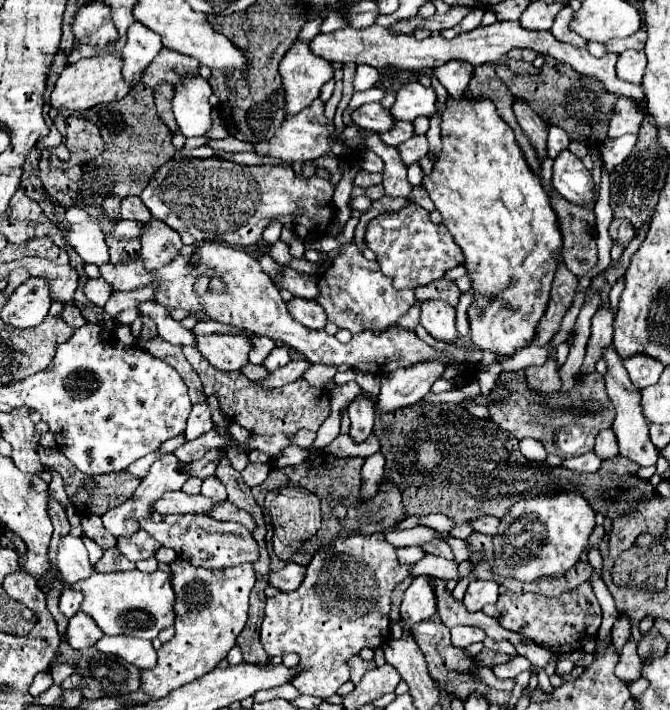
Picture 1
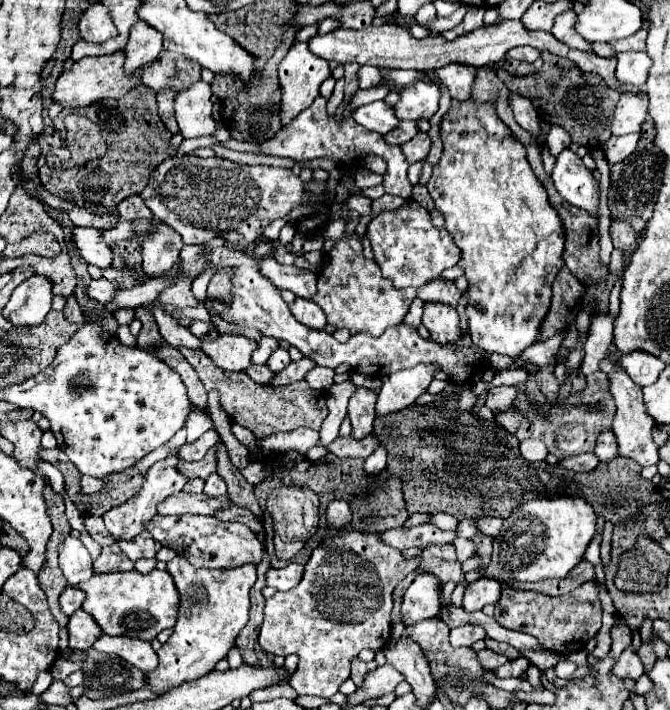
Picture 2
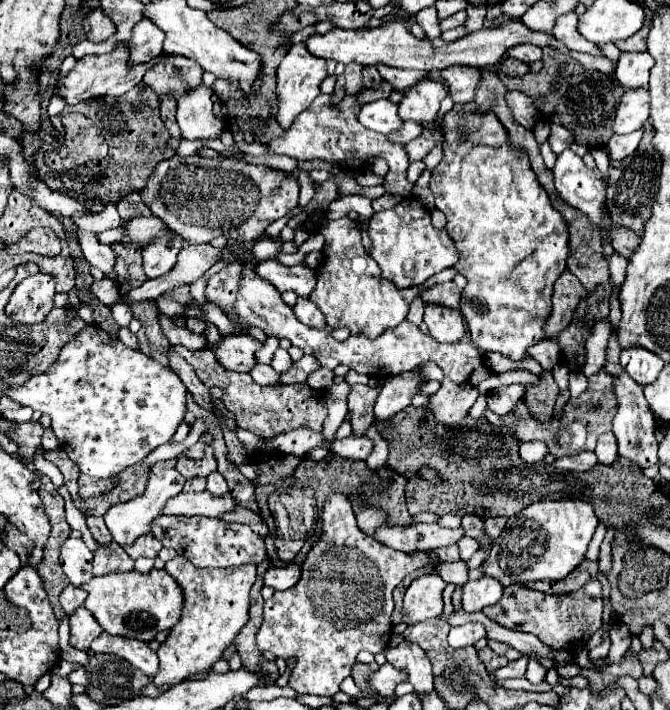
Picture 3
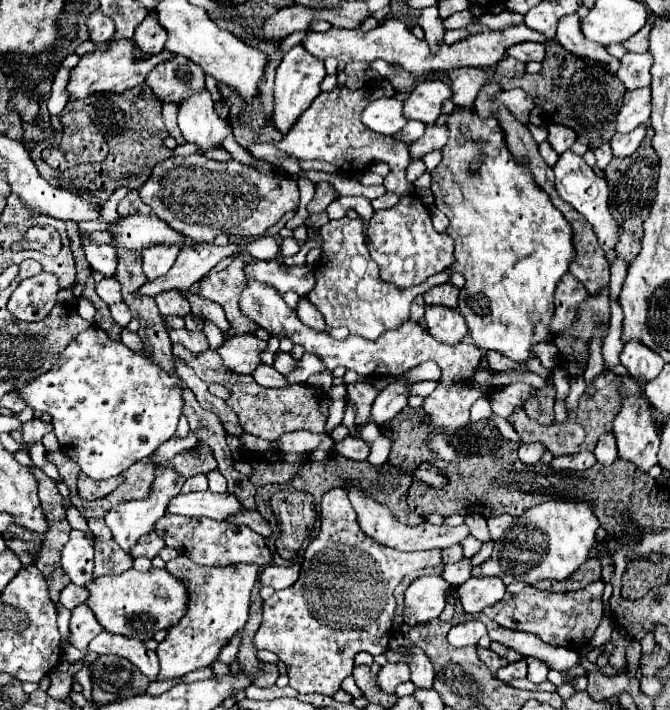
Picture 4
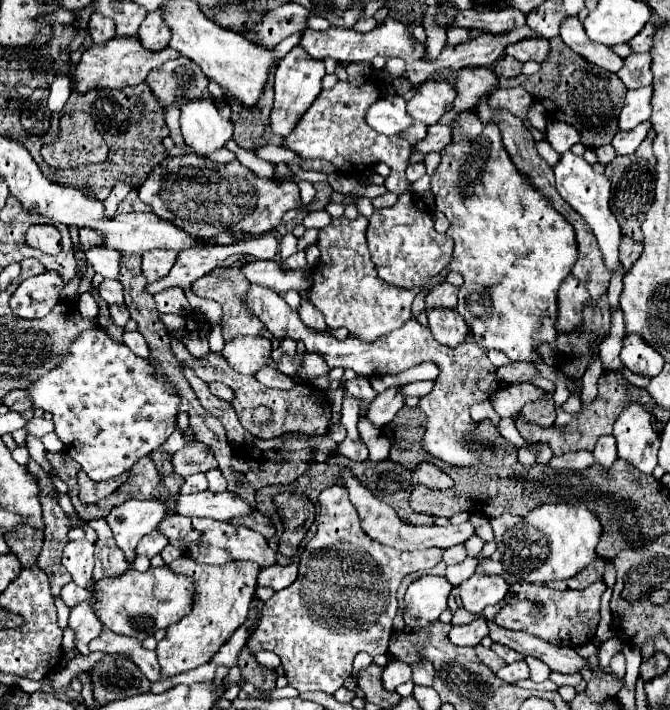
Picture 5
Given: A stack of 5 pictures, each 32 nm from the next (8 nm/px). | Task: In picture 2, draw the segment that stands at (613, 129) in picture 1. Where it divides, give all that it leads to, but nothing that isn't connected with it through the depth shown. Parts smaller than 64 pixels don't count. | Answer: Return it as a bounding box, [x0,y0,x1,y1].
[610,94,648,136]

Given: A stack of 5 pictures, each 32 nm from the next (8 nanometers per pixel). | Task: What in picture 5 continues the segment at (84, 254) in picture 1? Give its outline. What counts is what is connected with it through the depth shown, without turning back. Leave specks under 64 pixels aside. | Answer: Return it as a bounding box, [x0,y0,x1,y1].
[86,246,120,278]

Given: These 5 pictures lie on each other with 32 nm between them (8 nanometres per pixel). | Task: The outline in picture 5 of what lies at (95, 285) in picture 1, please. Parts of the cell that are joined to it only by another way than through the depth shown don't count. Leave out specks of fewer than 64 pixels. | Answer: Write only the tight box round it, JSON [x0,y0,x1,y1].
[98,280,124,304]

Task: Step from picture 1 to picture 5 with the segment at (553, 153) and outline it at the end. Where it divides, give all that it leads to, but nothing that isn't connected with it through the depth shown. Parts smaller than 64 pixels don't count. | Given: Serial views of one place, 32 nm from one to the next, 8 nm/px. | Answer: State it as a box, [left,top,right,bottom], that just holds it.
[546,122,580,154]

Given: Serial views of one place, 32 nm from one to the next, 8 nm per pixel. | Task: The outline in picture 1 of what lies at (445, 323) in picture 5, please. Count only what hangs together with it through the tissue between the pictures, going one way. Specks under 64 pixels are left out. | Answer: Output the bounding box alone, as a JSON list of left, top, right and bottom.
[420,302,458,342]

